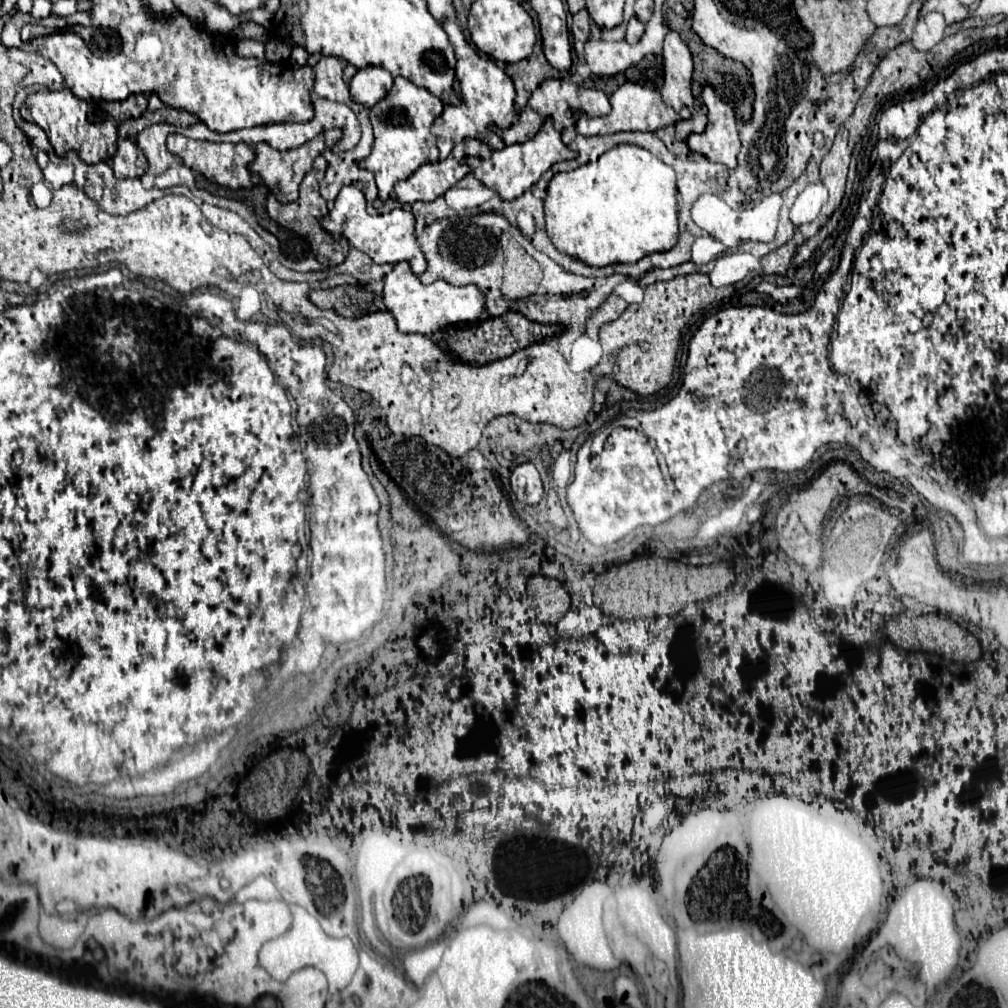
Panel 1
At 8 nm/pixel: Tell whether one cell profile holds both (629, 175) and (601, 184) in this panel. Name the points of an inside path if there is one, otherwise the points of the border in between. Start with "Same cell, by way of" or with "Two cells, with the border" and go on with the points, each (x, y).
Same cell, by way of (616, 181)

